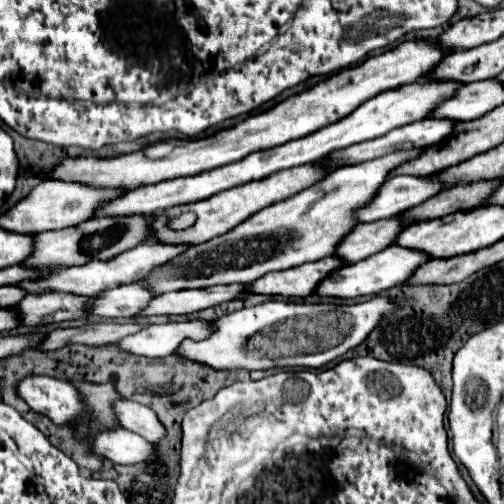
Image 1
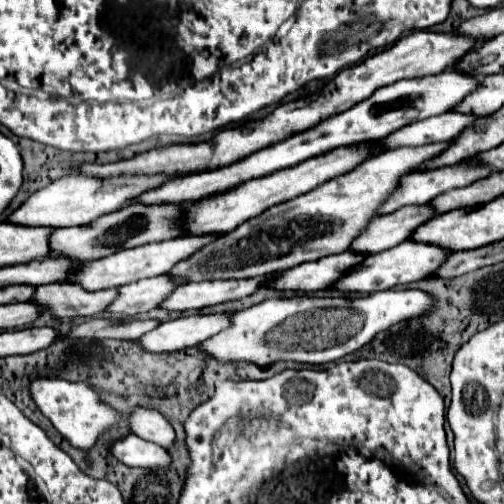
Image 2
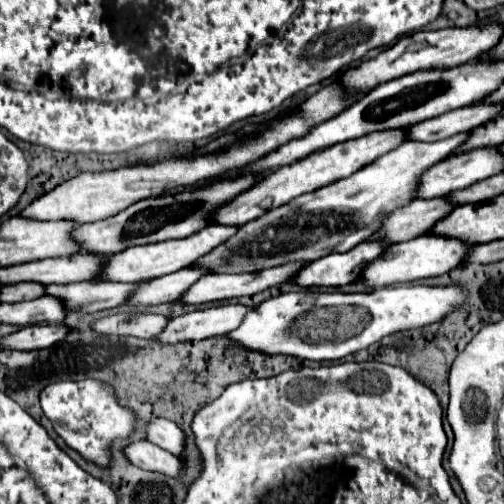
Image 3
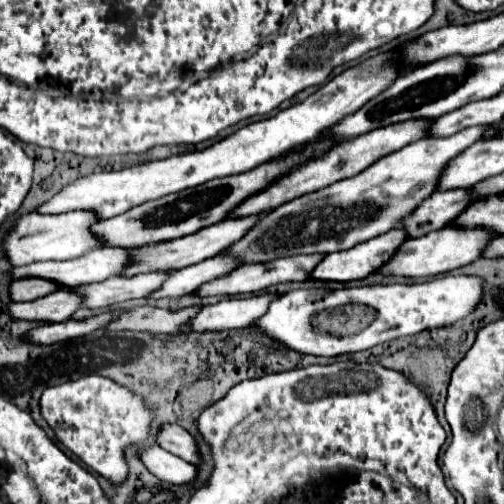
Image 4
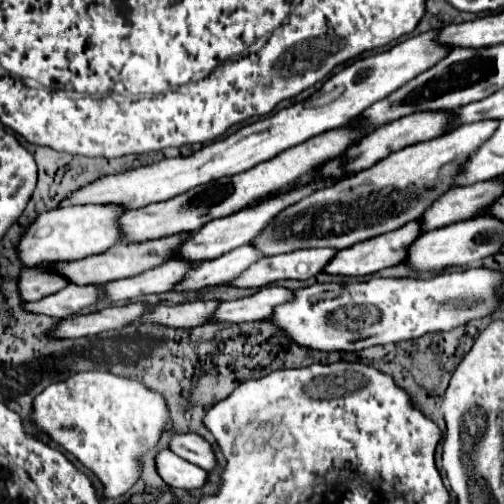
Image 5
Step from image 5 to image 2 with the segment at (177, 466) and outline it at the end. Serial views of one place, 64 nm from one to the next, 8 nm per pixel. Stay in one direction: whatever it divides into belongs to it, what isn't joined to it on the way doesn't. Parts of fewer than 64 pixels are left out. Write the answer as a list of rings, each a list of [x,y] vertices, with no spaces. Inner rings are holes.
[[[128,434],[114,444],[110,444],[110,454],[120,460],[126,466],[142,466],[142,468],[154,468],[154,466],[166,466],[170,460],[168,452],[148,440],[138,438],[136,434]]]

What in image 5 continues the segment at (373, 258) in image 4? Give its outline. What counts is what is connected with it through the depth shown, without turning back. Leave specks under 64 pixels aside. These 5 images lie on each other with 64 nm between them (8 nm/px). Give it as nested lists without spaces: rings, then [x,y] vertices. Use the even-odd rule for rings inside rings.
[[[414,220],[412,224],[406,224],[406,226],[398,228],[396,232],[386,232],[384,236],[376,236],[372,240],[364,240],[360,244],[354,244],[352,248],[336,252],[336,256],[330,260],[330,264],[322,272],[332,274],[332,276],[366,276],[366,274],[374,274],[374,272],[378,272],[382,268],[396,266],[396,264],[400,264],[404,260],[410,244],[418,236],[420,236],[420,224]]]

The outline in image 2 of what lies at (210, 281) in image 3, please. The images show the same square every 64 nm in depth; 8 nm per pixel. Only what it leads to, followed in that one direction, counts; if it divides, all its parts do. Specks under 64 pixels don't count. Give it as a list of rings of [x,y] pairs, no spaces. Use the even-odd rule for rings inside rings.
[[[270,276],[250,278],[250,280],[214,280],[214,282],[196,282],[184,284],[164,300],[160,308],[168,312],[184,312],[184,310],[200,310],[206,306],[216,306],[228,300],[240,300],[254,294],[260,284],[264,284]]]

